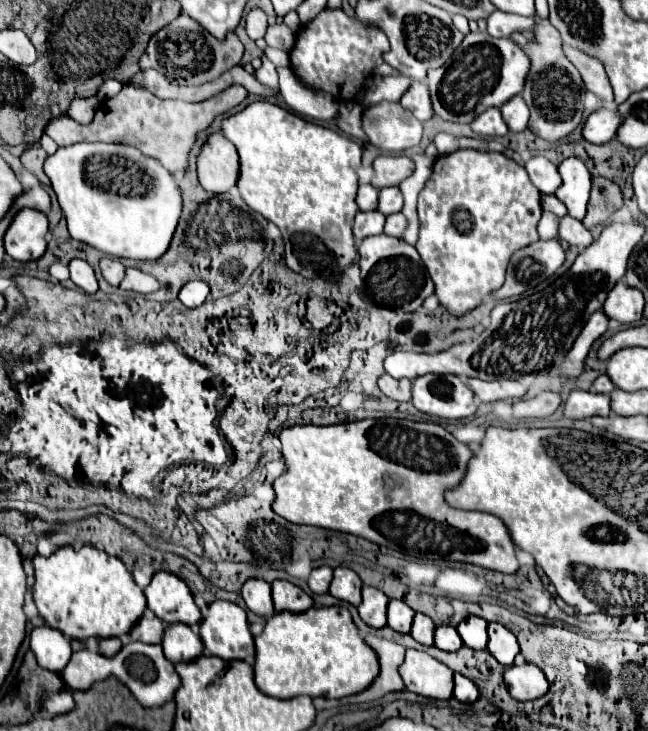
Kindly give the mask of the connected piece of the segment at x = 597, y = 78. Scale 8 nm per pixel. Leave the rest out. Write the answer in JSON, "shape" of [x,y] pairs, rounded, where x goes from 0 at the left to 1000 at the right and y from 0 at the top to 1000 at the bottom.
{"shape":[[[886,67],[880,73],[880,83],[892,92],[901,114],[904,114],[904,122],[920,127],[932,141],[948,141],[948,127],[944,127],[944,119],[941,119],[941,111],[935,105],[935,97],[932,97],[932,89],[926,86],[926,81],[920,78],[910,78],[910,75],[901,75],[898,70]]]}

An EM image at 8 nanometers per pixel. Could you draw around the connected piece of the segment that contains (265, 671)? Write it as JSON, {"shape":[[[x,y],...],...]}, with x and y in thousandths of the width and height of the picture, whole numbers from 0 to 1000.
{"shape":[[[528,828],[481,830],[469,839],[423,839],[392,880],[392,934],[407,951],[426,956],[460,951],[525,956],[568,940],[583,918],[580,893],[552,871],[543,841]]]}

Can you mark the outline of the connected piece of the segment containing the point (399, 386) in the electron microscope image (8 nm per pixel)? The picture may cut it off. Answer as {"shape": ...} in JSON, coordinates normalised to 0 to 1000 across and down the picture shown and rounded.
{"shape":[[[593,510],[583,518],[583,529],[596,543],[602,543],[608,549],[633,549],[636,546],[636,521],[633,518],[608,518],[599,510]]]}

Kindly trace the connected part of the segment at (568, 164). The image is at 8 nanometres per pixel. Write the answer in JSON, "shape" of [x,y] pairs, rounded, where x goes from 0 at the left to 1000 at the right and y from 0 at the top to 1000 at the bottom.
{"shape":[[[877,215],[861,226],[861,237],[867,239],[867,253],[858,259],[858,269],[873,280],[880,297],[898,302],[910,267],[910,234],[895,218]]]}

